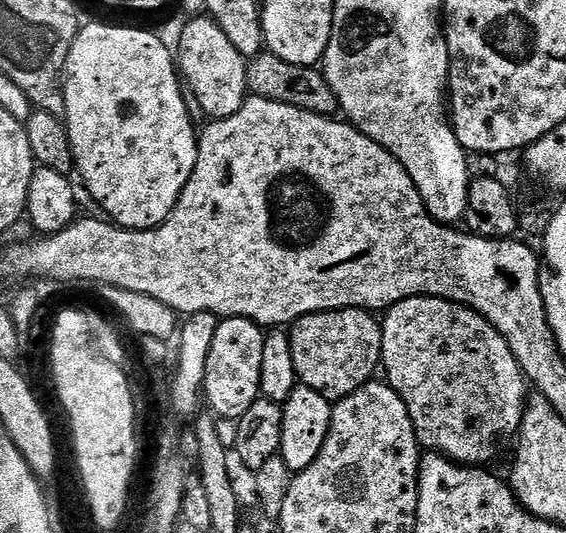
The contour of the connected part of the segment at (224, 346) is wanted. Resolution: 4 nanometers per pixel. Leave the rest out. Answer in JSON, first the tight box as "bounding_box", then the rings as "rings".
{"bounding_box":[204,317,264,419],"rings":[[[226,317],[219,322],[212,349],[208,349],[208,365],[204,377],[205,402],[218,419],[239,419],[261,396],[260,365],[264,357],[263,328],[251,319]]]}

